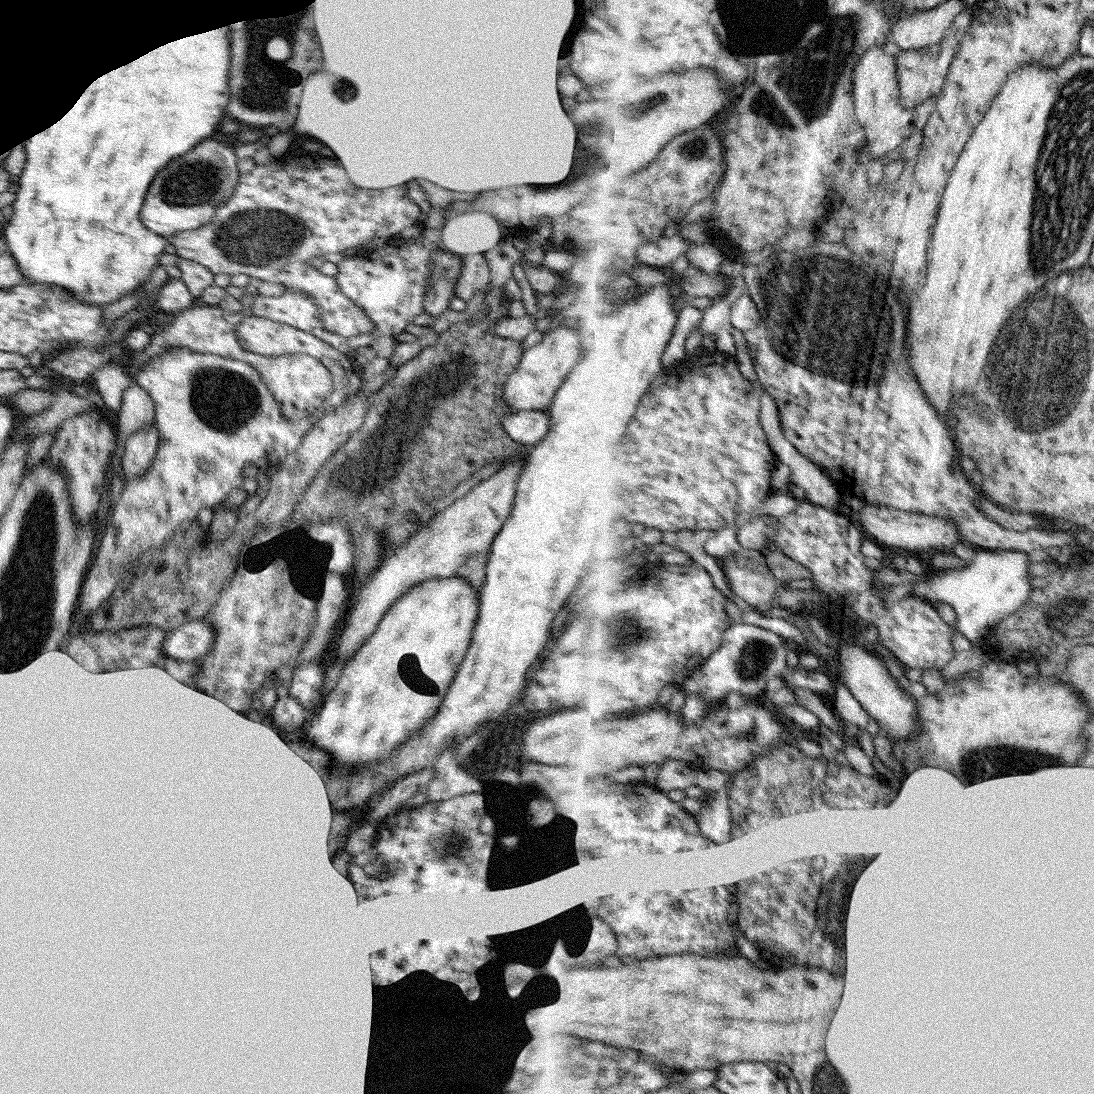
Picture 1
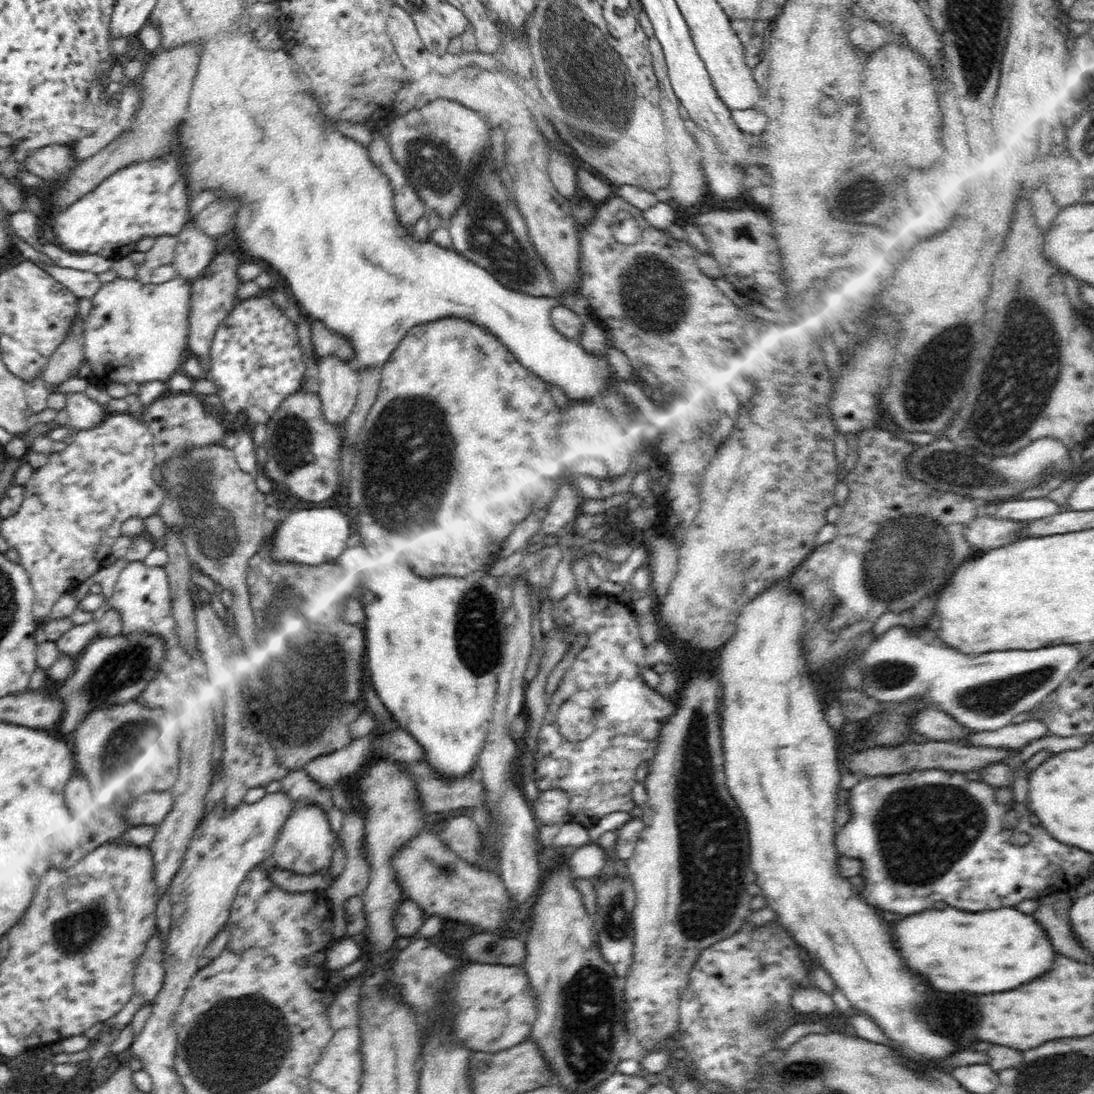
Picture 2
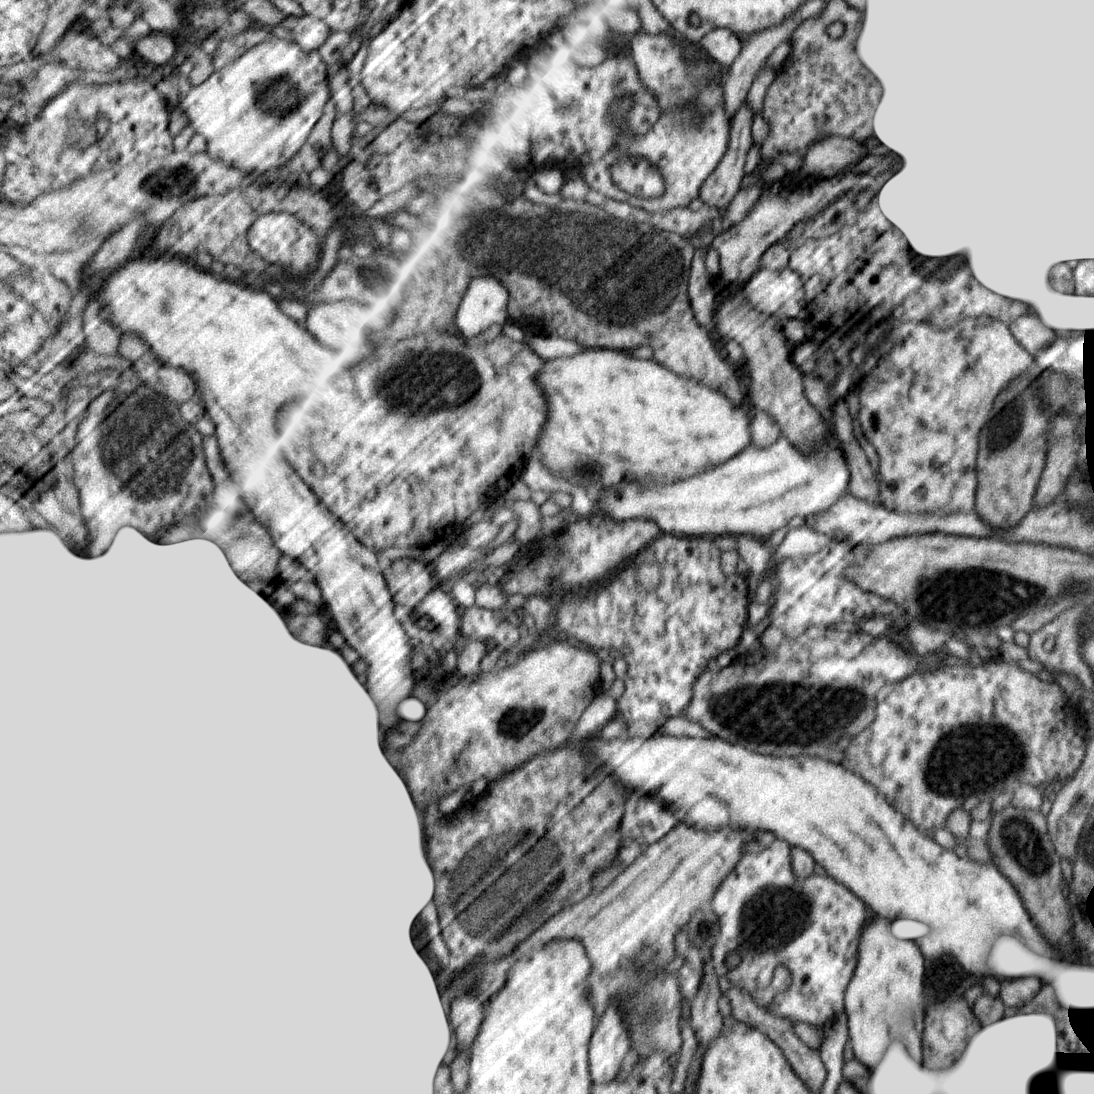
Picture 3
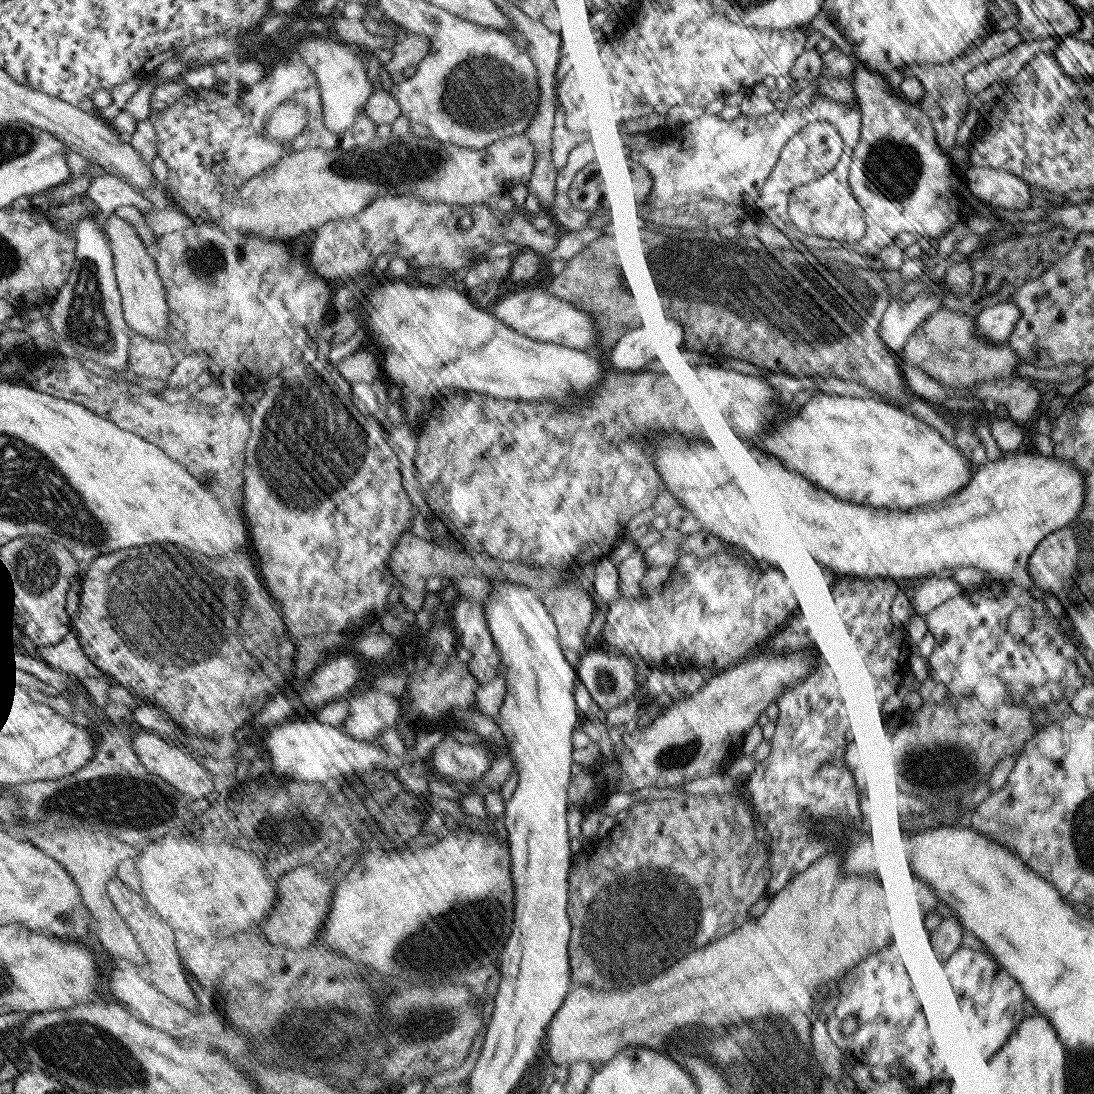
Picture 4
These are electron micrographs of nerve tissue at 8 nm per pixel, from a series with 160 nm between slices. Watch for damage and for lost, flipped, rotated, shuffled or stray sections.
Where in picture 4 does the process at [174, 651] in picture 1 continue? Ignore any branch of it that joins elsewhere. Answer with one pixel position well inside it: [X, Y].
[994, 327]

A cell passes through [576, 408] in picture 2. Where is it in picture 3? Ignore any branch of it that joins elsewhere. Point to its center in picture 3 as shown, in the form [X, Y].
[411, 579]

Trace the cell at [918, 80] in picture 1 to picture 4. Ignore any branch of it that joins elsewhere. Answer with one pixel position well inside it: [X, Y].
[150, 360]

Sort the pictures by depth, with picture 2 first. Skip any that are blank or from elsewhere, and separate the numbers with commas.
2, 3, 4, 1

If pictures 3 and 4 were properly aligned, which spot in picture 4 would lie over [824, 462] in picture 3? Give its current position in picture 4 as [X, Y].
[1009, 509]

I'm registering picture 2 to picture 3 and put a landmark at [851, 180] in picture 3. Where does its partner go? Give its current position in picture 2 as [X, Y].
[169, 961]

